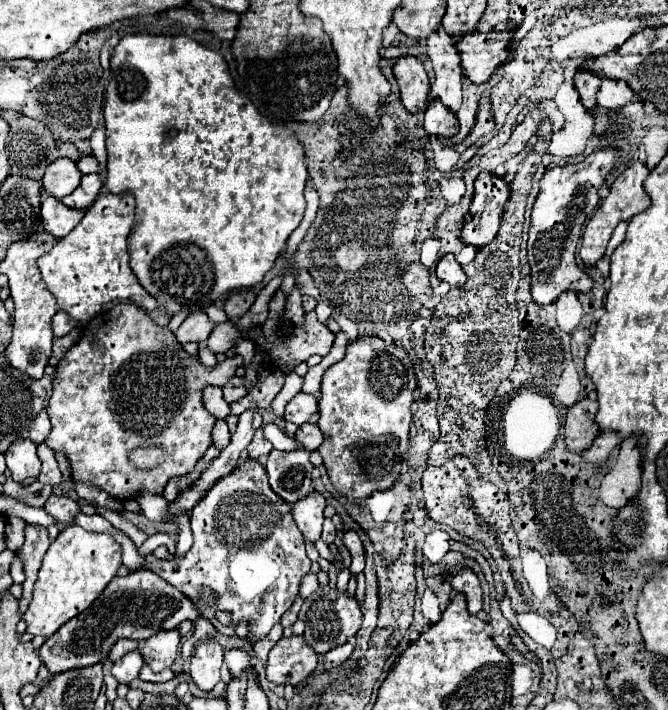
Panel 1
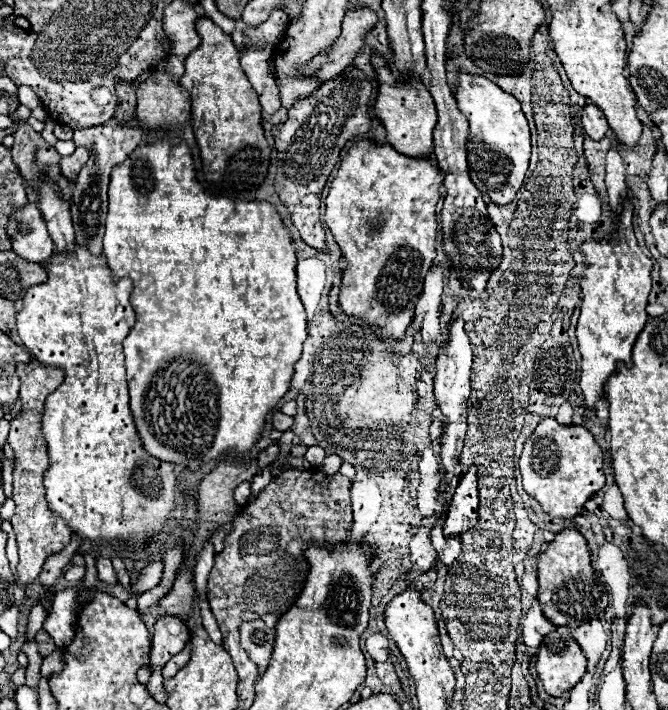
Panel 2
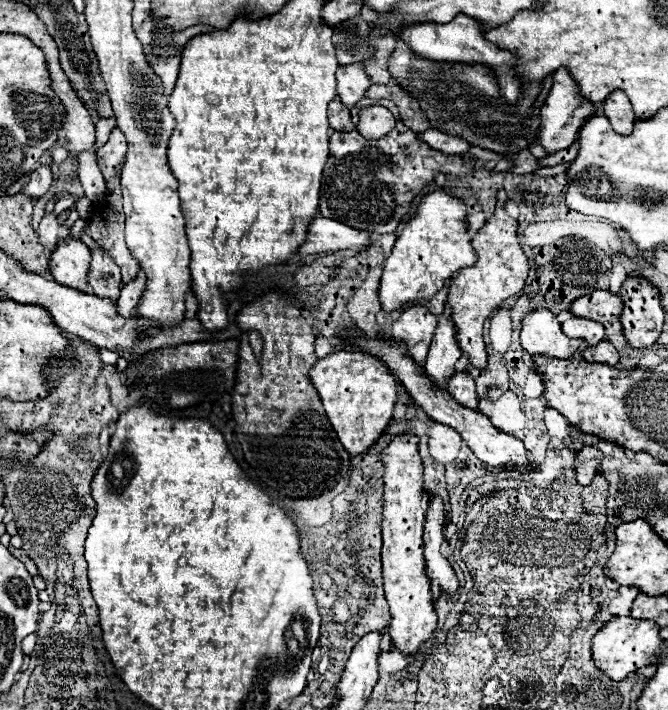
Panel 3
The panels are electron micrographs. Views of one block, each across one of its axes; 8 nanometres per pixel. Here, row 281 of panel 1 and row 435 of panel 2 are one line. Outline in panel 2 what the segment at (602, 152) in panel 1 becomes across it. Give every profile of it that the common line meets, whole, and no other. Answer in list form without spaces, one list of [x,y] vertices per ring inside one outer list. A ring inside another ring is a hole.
[[[544,418],[524,444],[518,460],[524,490],[542,504],[548,516],[574,518],[582,514],[584,502],[604,486],[602,456],[600,446],[584,426],[564,426],[554,418]]]

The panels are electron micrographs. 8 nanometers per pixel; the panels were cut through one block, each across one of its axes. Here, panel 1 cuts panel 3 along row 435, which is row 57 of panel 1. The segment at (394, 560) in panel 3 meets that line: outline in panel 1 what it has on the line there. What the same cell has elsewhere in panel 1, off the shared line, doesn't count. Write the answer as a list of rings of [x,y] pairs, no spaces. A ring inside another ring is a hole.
[[[400,56],[394,64],[394,76],[400,86],[400,98],[408,112],[426,110],[430,80],[422,62],[414,56]]]

